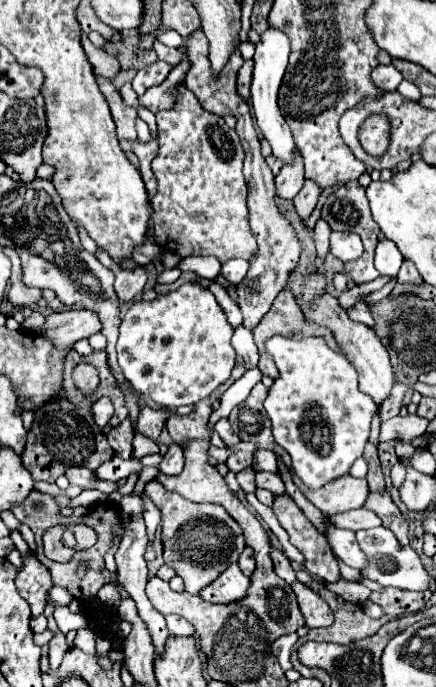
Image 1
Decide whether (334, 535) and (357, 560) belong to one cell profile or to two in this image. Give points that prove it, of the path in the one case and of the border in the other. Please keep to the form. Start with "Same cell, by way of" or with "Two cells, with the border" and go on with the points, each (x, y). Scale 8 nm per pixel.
Same cell, by way of (348, 546)

